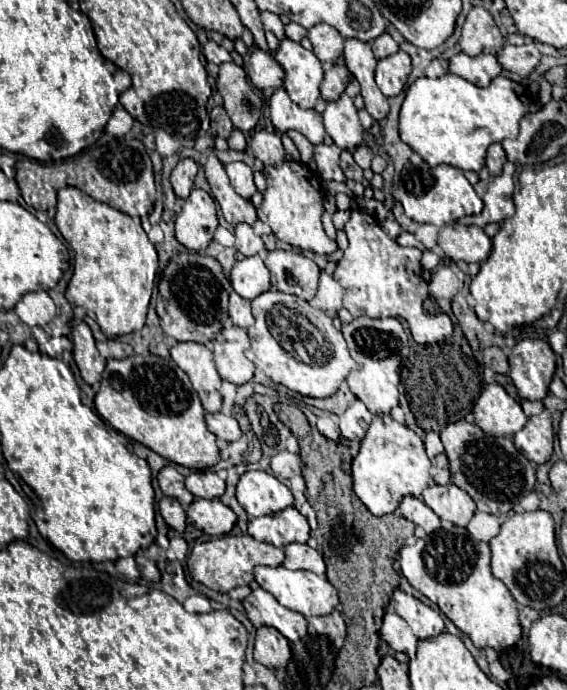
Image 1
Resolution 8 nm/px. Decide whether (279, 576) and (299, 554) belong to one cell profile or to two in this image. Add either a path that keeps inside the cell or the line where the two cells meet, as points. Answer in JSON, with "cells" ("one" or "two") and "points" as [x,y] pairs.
{"cells":"two","points":[[282,565],[285,566],[285,568],[288,568],[289,570],[308,570],[317,574],[317,576],[326,576]]}

